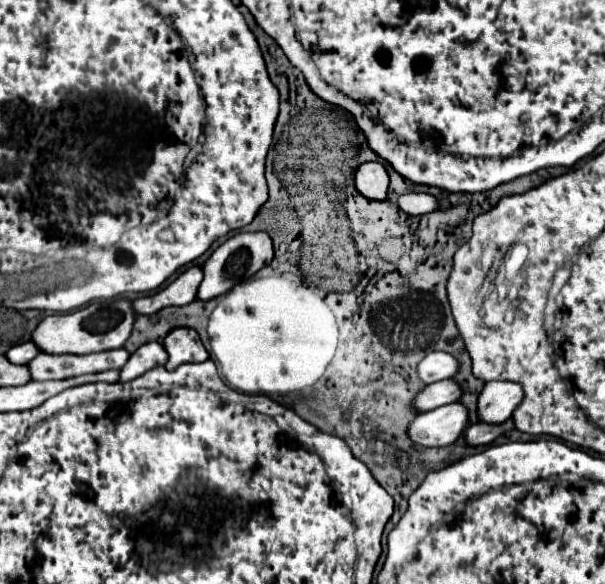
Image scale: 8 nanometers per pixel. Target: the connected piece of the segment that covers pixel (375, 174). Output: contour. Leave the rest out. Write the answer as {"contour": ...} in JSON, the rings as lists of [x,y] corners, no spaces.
{"contour":[[[381,162],[361,164],[355,172],[355,188],[369,200],[387,200],[389,176]]]}

